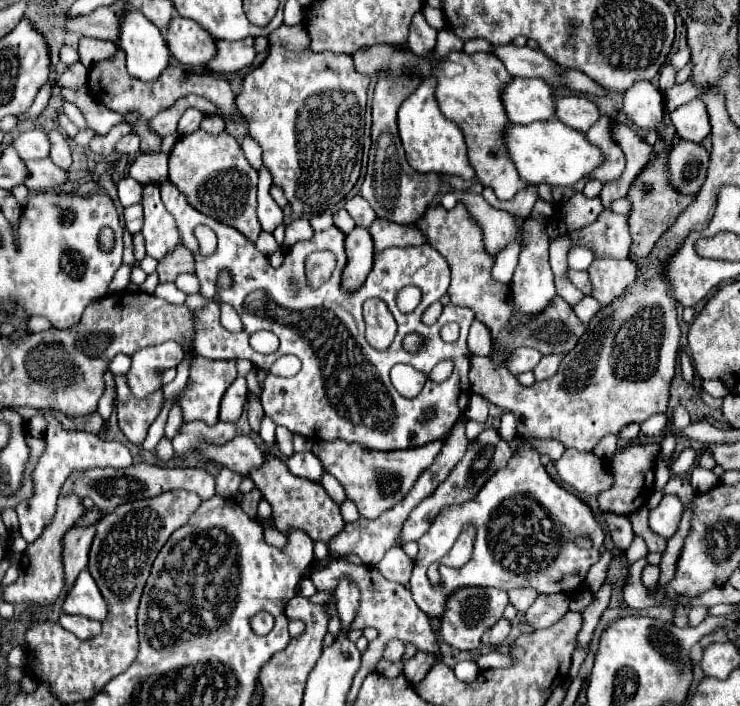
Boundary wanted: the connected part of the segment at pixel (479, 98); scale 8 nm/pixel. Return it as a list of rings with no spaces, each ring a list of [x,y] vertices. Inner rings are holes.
[[[472,39],[464,43],[463,51],[453,51],[445,57],[445,61],[461,63],[465,71],[461,75],[439,75],[437,71],[437,103],[445,117],[455,121],[463,135],[467,151],[469,151],[469,163],[475,169],[475,177],[483,187],[491,187],[501,201],[513,199],[521,189],[527,187],[527,183],[519,177],[515,165],[511,165],[511,159],[507,157],[507,151],[503,149],[503,129],[509,123],[507,113],[503,109],[501,93],[513,79],[503,63],[491,55],[492,44],[485,39]],[[487,52],[487,53],[476,53]]]

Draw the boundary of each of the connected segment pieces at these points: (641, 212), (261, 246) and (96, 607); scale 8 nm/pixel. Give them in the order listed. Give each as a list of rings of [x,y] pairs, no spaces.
[[[667,153],[657,155],[655,161],[637,177],[629,191],[629,201],[633,205],[629,215],[629,229],[633,237],[633,251],[637,255],[647,255],[647,251],[653,249],[653,245],[659,241],[659,237],[675,223],[675,219],[695,201],[695,195],[681,195],[671,189],[667,183]]]
[[[265,231],[259,235],[259,239],[257,239],[257,243],[255,243],[255,245],[257,245],[257,249],[259,249],[261,253],[265,253],[267,257],[269,257],[269,255],[273,255],[273,253],[279,249],[277,241],[273,239],[273,235],[271,235],[271,233],[265,233]]]
[[[87,569],[77,577],[73,589],[67,593],[63,611],[69,615],[83,615],[99,623],[107,619],[107,603]]]

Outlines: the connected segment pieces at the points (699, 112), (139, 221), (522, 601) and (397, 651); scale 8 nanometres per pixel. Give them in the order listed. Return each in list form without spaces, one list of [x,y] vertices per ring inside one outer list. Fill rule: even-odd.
[[[697,97],[671,113],[677,135],[685,141],[701,143],[709,135],[709,115],[703,101]]]
[[[131,205],[125,209],[123,213],[123,219],[125,219],[125,229],[133,235],[137,231],[141,231],[143,227],[143,207],[141,205]]]
[[[513,589],[513,591],[509,591],[509,603],[521,613],[533,605],[535,597],[537,597],[535,589]]]
[[[393,639],[393,641],[389,641],[389,643],[385,645],[383,659],[387,659],[387,661],[401,661],[401,659],[403,659],[403,651],[405,651],[403,643],[397,641],[397,639]]]

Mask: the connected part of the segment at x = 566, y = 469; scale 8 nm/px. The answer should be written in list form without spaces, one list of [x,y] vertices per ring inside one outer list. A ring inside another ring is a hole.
[[[565,449],[561,459],[555,461],[555,469],[559,479],[577,495],[599,495],[613,485],[613,473],[607,461],[601,461],[593,453]]]

